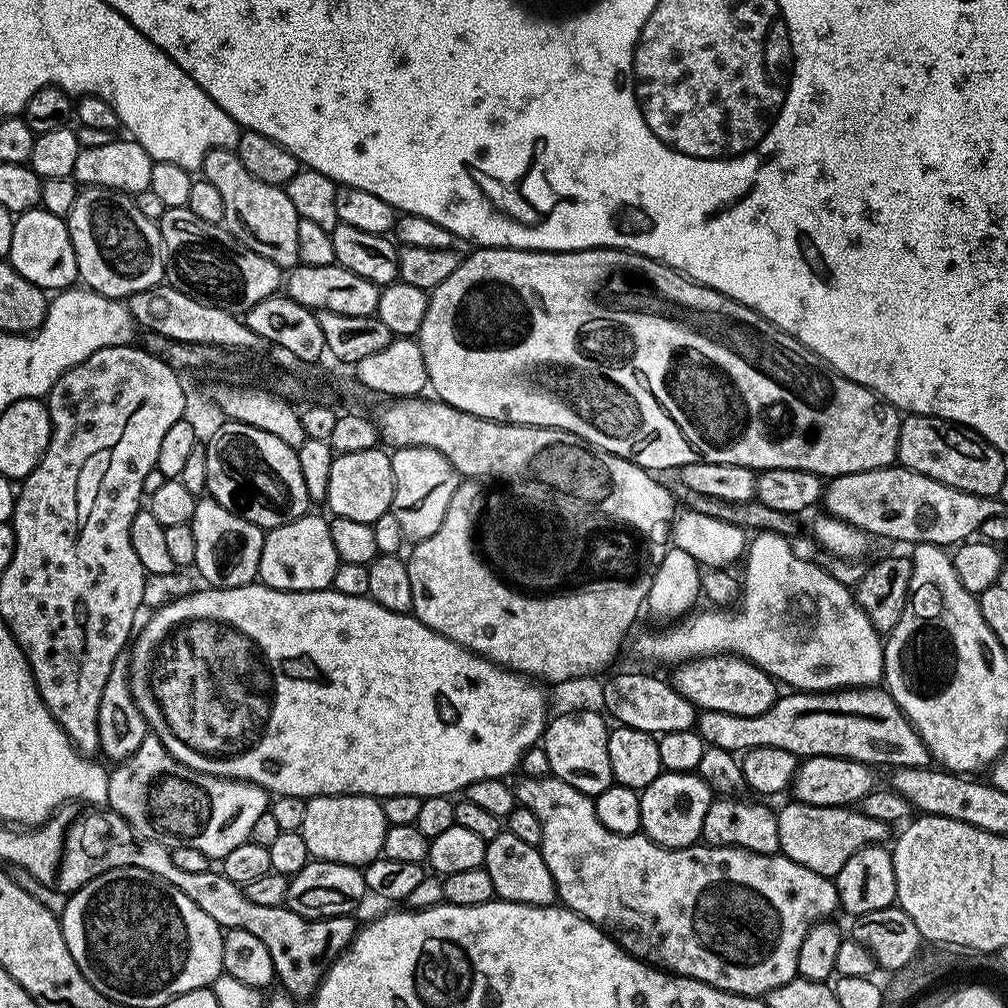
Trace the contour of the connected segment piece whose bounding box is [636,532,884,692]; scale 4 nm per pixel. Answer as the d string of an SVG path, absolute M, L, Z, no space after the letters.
M758 532L748 541L746 559L744 564L744 580L742 576L742 591L738 597L738 603L731 610L708 610L712 612L693 611L675 622L669 623L665 632L644 632L636 640L636 652L644 660L657 660L660 664L672 664L680 666L685 662L699 660L710 656L723 656L727 654L732 658L739 658L748 661L749 664L758 666L766 675L781 685L789 684L789 689L798 692L838 692L846 688L870 688L879 685L884 679L884 645L881 633L870 622L868 616L860 608L856 601L853 589L847 588L836 576L831 576L824 568L803 560L794 549L791 548L789 537L779 536L776 532Z

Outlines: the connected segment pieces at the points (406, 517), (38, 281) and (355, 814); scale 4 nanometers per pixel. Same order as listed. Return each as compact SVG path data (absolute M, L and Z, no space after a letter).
M398 448L391 453L394 470L394 498L390 511L402 526L405 541L419 542L430 538L442 518L446 518L446 506L454 498L458 474L454 466L438 450L429 448Z
M34 207L19 213L13 219L14 238L10 238L8 263L34 286L45 290L71 288L78 280L78 258L74 254L74 242L68 233L65 217L50 214L42 207Z
M314 796L308 800L306 819L299 832L306 838L309 857L366 866L384 851L388 819L382 814L380 800L374 796Z

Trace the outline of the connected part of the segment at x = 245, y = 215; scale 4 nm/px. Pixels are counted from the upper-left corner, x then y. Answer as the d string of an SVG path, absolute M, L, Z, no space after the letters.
M211 148L204 159L202 176L222 193L223 225L243 248L262 254L262 258L270 258L270 262L282 270L291 270L300 263L298 222L301 218L283 187L258 182L230 148Z

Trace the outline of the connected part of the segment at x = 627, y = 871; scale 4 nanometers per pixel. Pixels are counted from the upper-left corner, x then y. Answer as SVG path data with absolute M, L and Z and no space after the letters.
M554 775L524 776L520 781L515 781L514 791L517 801L523 807L534 810L538 823L542 826L542 842L539 850L550 874L554 878L556 895L559 903L576 912L584 920L589 920L595 928L609 933L613 940L624 949L628 955L636 960L643 960L651 964L653 968L659 968L674 976L685 976L687 980L697 980L706 986L714 986L723 992L732 992L736 996L767 997L770 990L778 986L786 986L796 977L796 963L798 962L798 950L802 946L802 938L806 938L809 927L823 921L832 911L837 911L840 895L836 893L836 885L829 877L818 874L798 862L794 862L789 856L777 854L767 856L751 852L745 848L713 848L710 844L697 842L688 848L663 848L655 844L649 836L637 834L635 836L623 836L614 834L598 822L596 813L596 801L593 797L574 790L567 782L562 782Z

